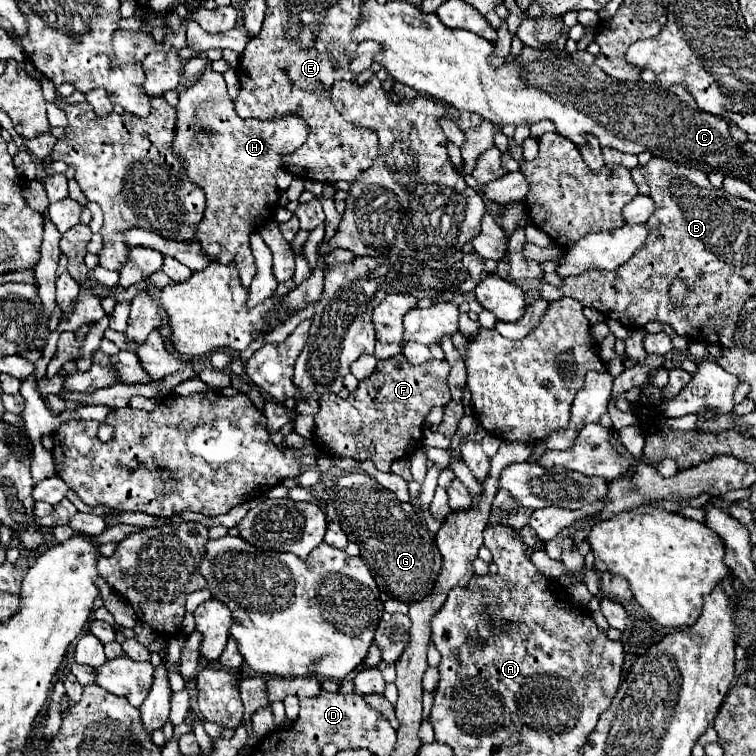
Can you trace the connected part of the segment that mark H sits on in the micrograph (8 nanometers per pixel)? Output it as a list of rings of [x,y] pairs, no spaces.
[[[207,68],[201,78],[187,88],[185,92],[179,94],[179,104],[177,104],[177,128],[175,128],[175,140],[173,140],[173,150],[177,156],[185,160],[185,172],[191,182],[203,188],[207,196],[207,210],[205,218],[197,228],[197,240],[201,242],[201,248],[205,254],[213,256],[221,264],[237,264],[241,280],[253,280],[257,268],[255,268],[255,258],[249,248],[249,236],[257,232],[261,226],[265,226],[279,202],[279,190],[275,184],[275,174],[281,166],[281,158],[293,150],[297,150],[309,134],[309,126],[301,116],[289,114],[283,118],[277,118],[273,122],[263,122],[263,120],[243,120],[237,116],[235,106],[227,94],[227,86],[223,80],[223,74]]]

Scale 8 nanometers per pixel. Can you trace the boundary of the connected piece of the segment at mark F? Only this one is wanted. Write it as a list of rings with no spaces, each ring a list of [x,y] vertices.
[[[403,354],[381,360],[377,372],[369,380],[361,380],[359,388],[349,394],[349,398],[339,398],[337,394],[321,396],[319,412],[315,414],[315,442],[329,456],[347,456],[353,460],[371,460],[379,472],[389,472],[397,458],[409,454],[409,450],[423,447],[423,422],[433,406],[445,406],[451,400],[447,386],[449,364],[445,360],[429,360],[417,368],[407,364]]]

